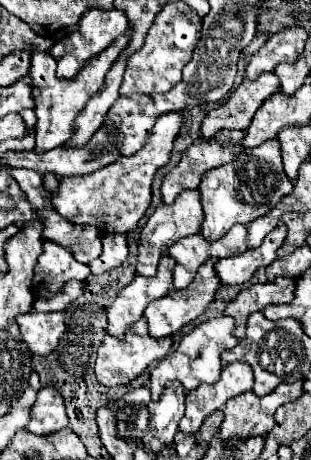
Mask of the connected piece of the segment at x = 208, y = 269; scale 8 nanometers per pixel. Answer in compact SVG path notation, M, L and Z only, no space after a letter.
M210 258L198 270L198 274L196 274L196 278L194 278L194 282L192 282L190 288L186 288L186 290L170 290L166 294L166 298L162 298L160 302L150 302L150 306L144 312L144 318L148 322L148 332L150 332L152 338L166 338L166 336L176 334L182 326L186 326L192 320L196 320L208 308L208 304L214 300L214 294L216 294L216 290L220 286L218 276L214 274L214 262L216 260Z

